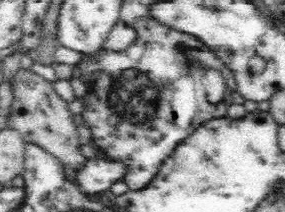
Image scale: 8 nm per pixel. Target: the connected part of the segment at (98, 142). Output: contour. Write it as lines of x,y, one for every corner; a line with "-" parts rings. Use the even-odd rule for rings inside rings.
146,17
124,26
123,33
116,42
106,46
95,55
86,55
86,58
73,69
72,80
79,86
78,96
83,105
80,117
84,128
90,131
91,144
99,154
108,154
109,157
120,159
128,165
128,172
121,181
128,186
129,190
145,189
153,181
153,177
159,173
161,161
164,162
173,153
173,149
185,137
189,137
201,123
213,117
228,117
230,99
224,99
218,104
207,100
201,81
203,70
192,69
190,65
187,65
190,60
195,59
205,68
219,70
223,74
229,71
218,60
218,57
195,36
185,35
157,22
154,18

